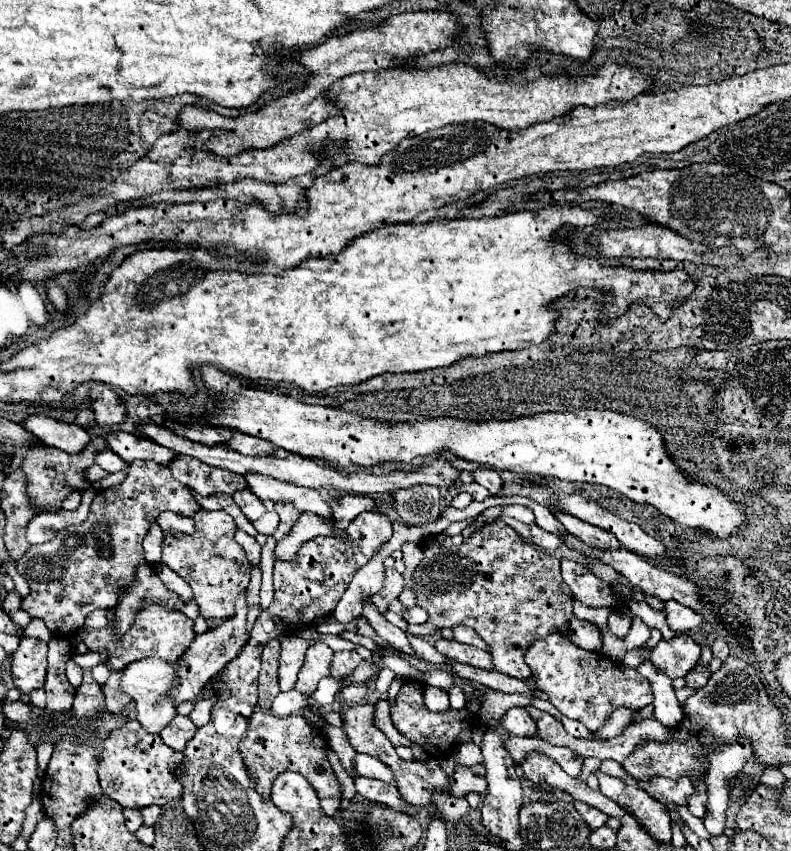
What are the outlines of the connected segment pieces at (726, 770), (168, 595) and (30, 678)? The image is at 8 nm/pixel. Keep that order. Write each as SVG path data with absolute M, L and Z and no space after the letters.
M738 737L732 745L712 745L708 751L708 777L704 779L708 789L708 815L702 821L710 835L722 835L726 827L728 779L746 765L748 757L752 757L752 745L746 737Z
M140 563L134 581L124 587L124 595L115 607L113 625L116 626L114 632L119 638L128 631L128 625L132 625L140 605L146 603L156 603L166 609L180 611L184 615L190 615L190 619L198 617L198 605L194 601L184 601L174 591L168 591L160 577L154 573L154 569L148 563Z
M22 637L20 647L12 653L12 679L16 689L30 693L44 687L48 645L34 637Z

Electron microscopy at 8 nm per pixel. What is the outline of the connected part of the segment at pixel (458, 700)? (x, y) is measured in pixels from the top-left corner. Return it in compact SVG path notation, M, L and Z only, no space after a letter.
M454 685L454 687L450 689L450 707L452 707L452 709L464 709L464 705L466 705L464 691Z

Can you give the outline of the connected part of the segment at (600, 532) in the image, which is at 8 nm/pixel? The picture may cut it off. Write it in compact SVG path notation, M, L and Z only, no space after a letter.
M556 511L554 517L566 527L566 531L580 537L590 547L596 547L596 549L620 549L618 539L612 537L612 533L608 533L606 529L588 525L588 523L580 521L580 519L572 517L570 513L564 513L564 511Z

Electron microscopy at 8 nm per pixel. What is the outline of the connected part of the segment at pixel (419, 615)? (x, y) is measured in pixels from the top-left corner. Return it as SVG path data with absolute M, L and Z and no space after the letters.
M406 607L402 613L400 613L410 625L416 625L416 623L426 623L428 621L428 613L420 607Z

